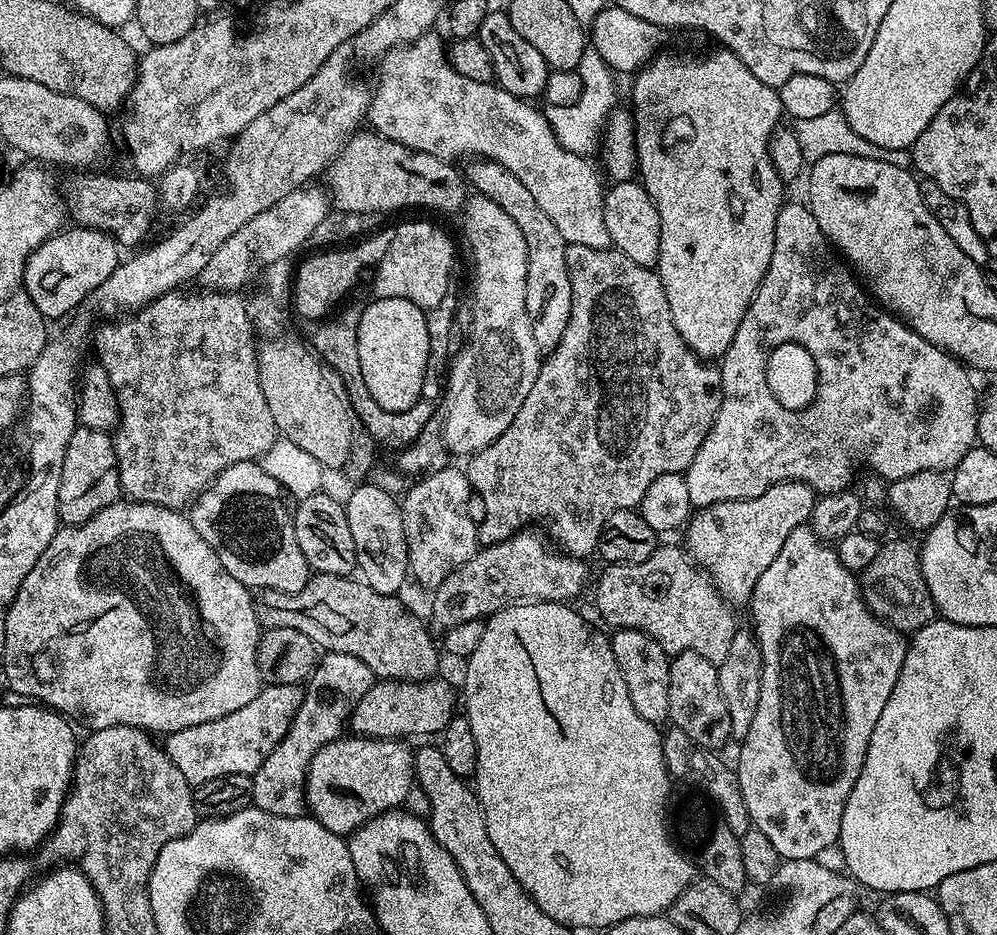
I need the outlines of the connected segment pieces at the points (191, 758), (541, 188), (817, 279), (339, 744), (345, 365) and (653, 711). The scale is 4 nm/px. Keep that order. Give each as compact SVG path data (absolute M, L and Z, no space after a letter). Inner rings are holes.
M270 684L261 687L259 694L246 706L234 710L234 714L226 714L222 718L214 718L210 722L202 722L198 726L186 726L177 732L169 732L163 737L162 747L164 753L172 759L174 766L182 770L182 778L193 786L202 782L214 782L214 778L226 778L226 774L246 774L251 776L270 758L270 750L286 738L290 730L290 722L298 714L298 706L304 701L304 688L298 684Z
M430 31L424 36L419 36L416 40L402 44L398 48L390 48L383 56L379 57L380 73L376 76L376 88L372 92L372 101L368 104L367 123L370 125L371 131L379 132L381 136L385 136L388 140L398 142L402 146L406 146L411 152L425 152L426 154L434 154L438 158L449 162L459 161L459 156L463 158L483 158L485 160L493 160L498 166L504 166L506 170L510 170L510 174L514 174L518 178L518 182L522 182L522 186L526 186L526 190L530 190L530 194L534 194L534 199L538 202L538 206L542 206L542 211L550 217L550 222L554 222L554 226L558 226L558 234L562 234L565 244L577 244L578 246L592 246L594 248L607 248L612 243L610 238L610 230L606 230L606 218L604 217L604 193L605 185L600 185L602 176L599 171L592 169L592 160L574 154L570 150L566 150L559 142L554 134L554 130L548 125L548 117L542 112L531 108L527 99L510 94L501 88L499 84L493 82L483 84L482 82L470 82L470 78L462 78L462 74L458 74L458 70L454 70L454 66L448 60L446 44L436 37L435 31Z
M788 202L780 209L778 222L774 226L774 254L770 258L770 266L742 318L742 326L738 326L738 334L734 334L734 342L726 350L726 354L719 361L718 367L720 369L720 409L702 442L702 446L698 446L698 454L694 454L694 462L690 462L687 472L683 473L686 478L686 487L690 490L690 502L693 509L696 510L708 508L711 504L718 502L758 498L758 494L766 494L766 490L770 490L770 486L781 484L787 480L797 480L803 484L809 484L812 491L817 494L843 492L849 487L848 483L852 480L852 464L850 462L852 456L865 460L876 471L873 473L885 482L901 480L910 474L918 474L919 472L948 474L958 466L958 462L962 462L964 455L972 449L978 440L976 434L978 396L976 400L976 388L972 385L971 378L968 377L970 375L969 369L949 352L943 352L938 346L926 342L926 338L922 338L914 329L907 328L891 312L881 308L879 304L870 299L869 293L858 283L857 277L850 271L849 265L837 255L832 245L822 234L822 230L818 226L818 218L814 218L814 214L804 202L800 202L800 204ZM783 344L800 344L806 350L810 350L818 370L816 398L800 412L791 412L781 406L766 382L768 356L773 348Z
M348 734L322 746L310 762L304 783L306 808L312 819L347 838L367 820L399 809L414 787L414 752L404 744L403 739L377 740Z
M359 307L344 308L337 316L330 317L325 324L318 325L316 333L313 334L312 340L310 339L310 348L331 369L334 376L334 371L336 371L337 378L344 383L341 384L342 391L349 396L349 400L353 404L354 414L361 420L366 431L376 440L377 445L384 447L385 444L388 448L394 448L393 450L401 450L414 443L422 434L423 428L434 418L432 404L428 400L439 401L443 397L452 358L452 346L430 347L430 350L427 351L426 374L423 375L422 384L423 394L417 404L410 406L410 410L405 412L382 410L382 406L378 406L378 402L374 402L368 397L368 391L362 382L362 370L358 366L358 322L360 321L360 313Z
M618 628L611 633L614 658L618 658L618 670L622 670L622 682L626 682L626 694L630 694L630 706L657 726L669 723L670 714L670 654L650 634L640 630Z

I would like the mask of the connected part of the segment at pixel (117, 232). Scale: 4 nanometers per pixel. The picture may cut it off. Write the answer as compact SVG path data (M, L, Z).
M78 176L68 186L71 191L67 193L67 211L70 213L77 225L109 232L116 243L125 249L135 249L143 245L149 239L148 231L152 228L152 223L156 220L156 208L158 209L158 188L151 179L137 178L132 176Z

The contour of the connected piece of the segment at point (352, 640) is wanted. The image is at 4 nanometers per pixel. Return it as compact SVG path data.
M312 574L309 575L306 586L297 592L261 591L255 597L256 617L264 628L302 630L302 634L306 634L306 638L310 638L316 643L317 649L324 652L354 654L358 662L366 662L366 666L370 666L373 677L382 680L410 680L413 682L433 679L437 675L436 667L440 664L441 656L437 641L436 644L432 641L431 634L433 633L429 625L425 621L424 625L400 599L399 595L378 594L371 586L352 576Z

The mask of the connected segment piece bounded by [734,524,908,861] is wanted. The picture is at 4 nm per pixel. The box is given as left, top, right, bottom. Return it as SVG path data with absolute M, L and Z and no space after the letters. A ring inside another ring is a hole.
M808 524L790 530L790 538L782 542L782 550L778 550L778 558L766 566L766 574L762 574L758 585L759 591L768 596L796 596L799 592L812 592L816 588L816 604L756 604L751 605L752 623L757 646L762 654L762 698L758 698L758 710L755 711L754 722L749 733L743 738L740 748L740 765L735 765L738 785L741 787L742 800L745 802L751 820L751 827L758 829L766 838L770 838L774 850L778 850L781 861L790 859L812 859L826 847L835 845L840 838L842 810L846 810L846 798L850 798L850 790L854 790L854 782L858 782L858 774L862 774L862 766L866 758L866 746L870 746L870 734L874 734L874 725L882 718L882 710L890 699L890 690L894 690L894 682L898 682L898 670L902 670L902 662L906 662L908 640L905 633L891 628L879 620L866 606L860 594L860 581L857 573L852 572L840 561L839 551L831 543L825 542L814 534Z

